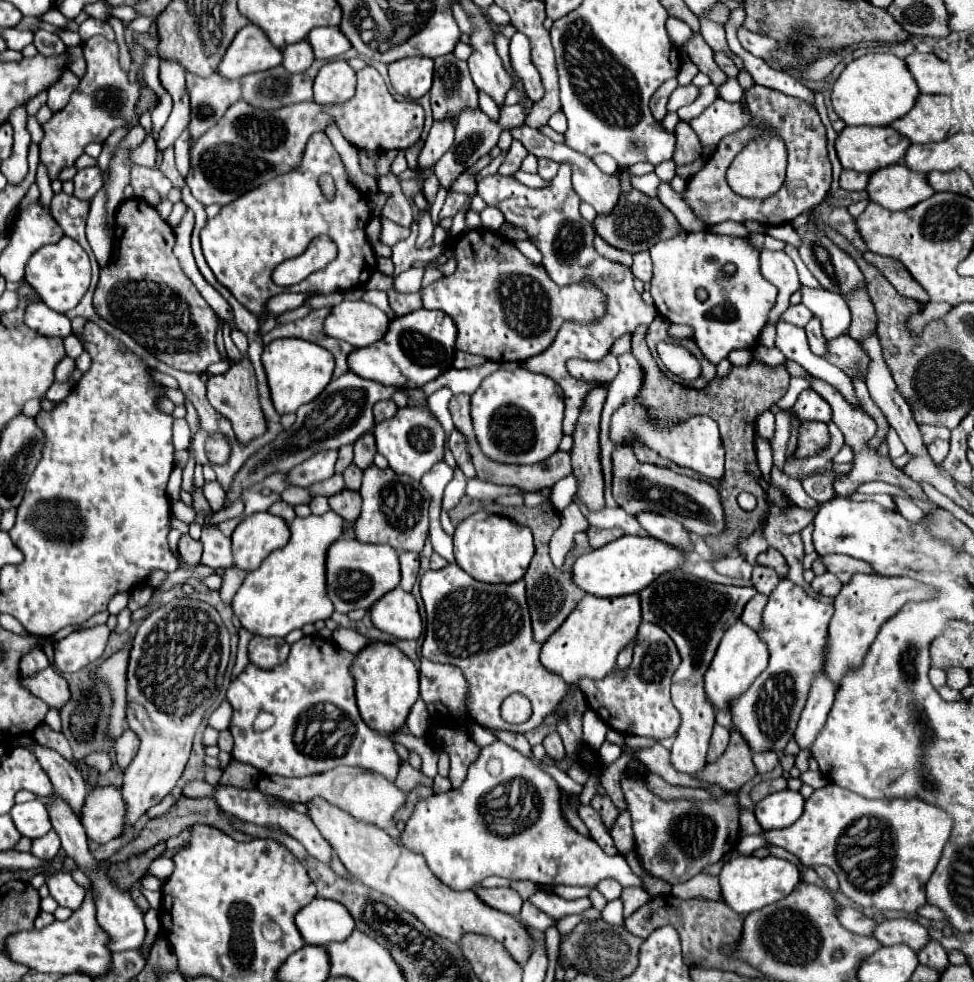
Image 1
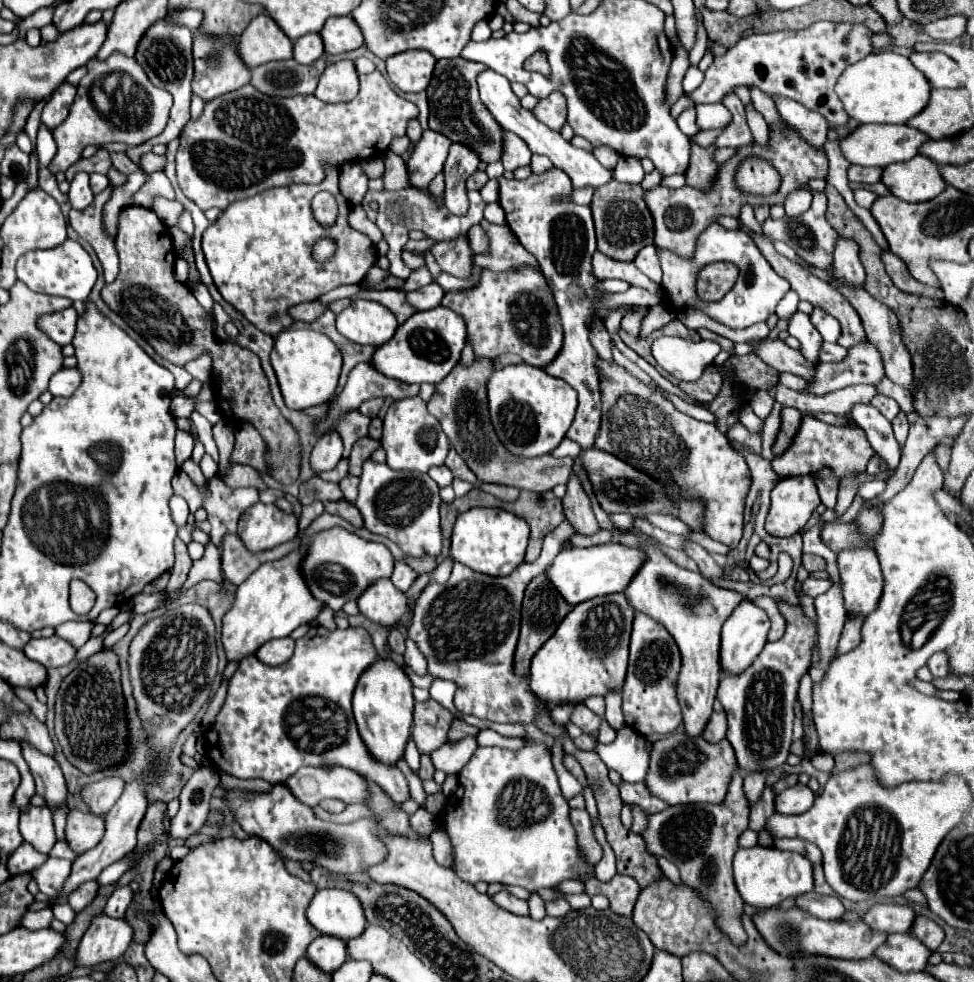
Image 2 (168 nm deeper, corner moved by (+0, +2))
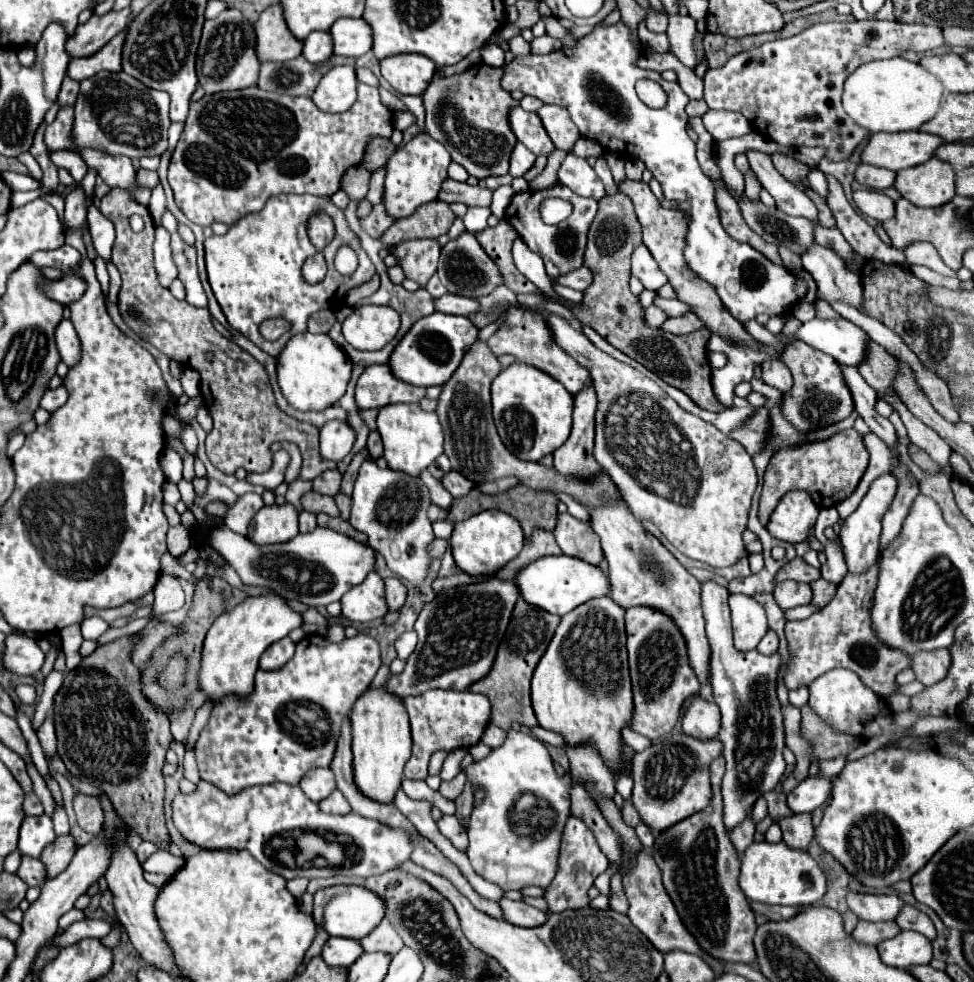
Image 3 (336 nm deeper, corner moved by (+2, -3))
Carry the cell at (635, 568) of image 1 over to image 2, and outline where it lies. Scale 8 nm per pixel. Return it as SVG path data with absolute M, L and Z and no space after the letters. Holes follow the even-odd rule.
M606 543L606 545L596 545L596 547L586 547L586 549L562 549L554 563L548 567L548 579L556 585L560 595L572 603L578 605L582 601L600 597L600 595L610 595L610 593L620 593L628 587L628 581L636 575L636 569L644 565L646 553L636 547L626 547L620 543Z

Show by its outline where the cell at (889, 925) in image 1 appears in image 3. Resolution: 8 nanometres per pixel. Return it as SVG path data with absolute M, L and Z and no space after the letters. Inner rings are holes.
M848 892L846 902L850 910L864 920L870 922L882 922L882 920L894 920L904 906L904 902L896 894L860 894L860 892Z

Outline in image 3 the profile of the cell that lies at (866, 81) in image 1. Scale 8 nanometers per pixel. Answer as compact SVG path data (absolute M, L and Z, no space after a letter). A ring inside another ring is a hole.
M904 58L874 60L862 64L844 84L844 110L862 128L877 132L906 132L918 130L924 122L934 118L938 112L940 98L944 94L942 82L928 70L922 70L916 62Z

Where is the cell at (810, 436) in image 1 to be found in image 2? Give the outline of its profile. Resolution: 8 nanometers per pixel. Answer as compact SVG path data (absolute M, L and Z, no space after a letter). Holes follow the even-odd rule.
M784 407L782 409L782 429L778 433L778 439L776 439L776 445L774 445L774 453L776 455L782 455L786 453L788 445L792 445L798 429L800 429L800 421L802 421L802 413L794 407Z

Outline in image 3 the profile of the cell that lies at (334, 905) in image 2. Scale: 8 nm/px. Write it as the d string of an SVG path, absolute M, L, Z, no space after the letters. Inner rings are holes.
M330 886L314 894L314 920L318 920L330 936L360 940L380 924L384 914L386 902L372 890L366 890L364 886Z

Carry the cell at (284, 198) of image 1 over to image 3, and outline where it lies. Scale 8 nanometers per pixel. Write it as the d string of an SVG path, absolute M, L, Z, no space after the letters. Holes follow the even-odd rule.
M286 194L286 196L274 196L270 198L270 202L266 202L264 210L258 212L258 214L250 214L250 216L244 216L242 220L238 220L234 226L230 226L228 234L224 236L212 236L204 242L204 248L206 248L206 268L208 268L208 282L212 286L212 292L228 320L228 324L238 330L240 334L244 334L248 340L252 340L254 344L258 344L266 354L270 356L278 356L282 352L282 348L286 346L286 342L300 334L300 332L306 332L306 324L308 324L308 318L318 312L318 310L340 310L344 306L344 296L350 288L356 288L364 282L368 282L372 276L374 276L374 266L370 262L370 258L366 256L366 252L360 248L360 242L358 238L354 236L354 232L348 228L346 220L344 220L344 214L340 208L336 208L330 198L318 198L318 196L294 196L294 194ZM318 210L326 212L332 222L334 222L334 238L332 242L322 250L324 254L324 260L328 264L328 272L326 272L326 278L320 282L320 284L306 284L304 278L302 278L302 264L306 258L310 258L312 254L316 254L318 250L314 248L314 244L310 242L308 238L308 220L318 214ZM340 246L350 246L356 256L358 256L358 268L350 274L350 276L344 276L340 274L336 268L334 268L334 256L336 256L336 250ZM268 318L286 318L288 322L292 322L292 330L286 332L282 338L278 338L276 342L264 342L262 344L262 334L260 334L260 324Z

